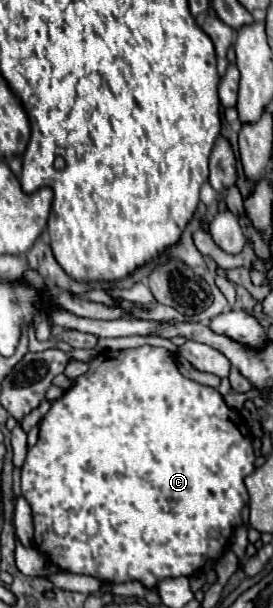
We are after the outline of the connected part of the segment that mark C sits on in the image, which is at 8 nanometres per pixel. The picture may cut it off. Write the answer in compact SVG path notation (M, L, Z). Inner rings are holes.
M141 346L131 350L101 352L91 362L89 370L83 376L79 376L57 402L53 402L51 410L41 420L41 434L37 444L27 452L27 460L23 464L21 474L21 492L33 510L33 546L61 572L93 576L109 584L125 584L137 580L147 590L157 592L161 580L193 576L201 570L203 564L207 564L209 560L219 560L223 556L233 532L243 524L241 512L249 502L243 478L253 474L253 470L255 454L247 420L241 418L237 410L229 408L215 388L201 386L181 376L173 356L165 348Z

